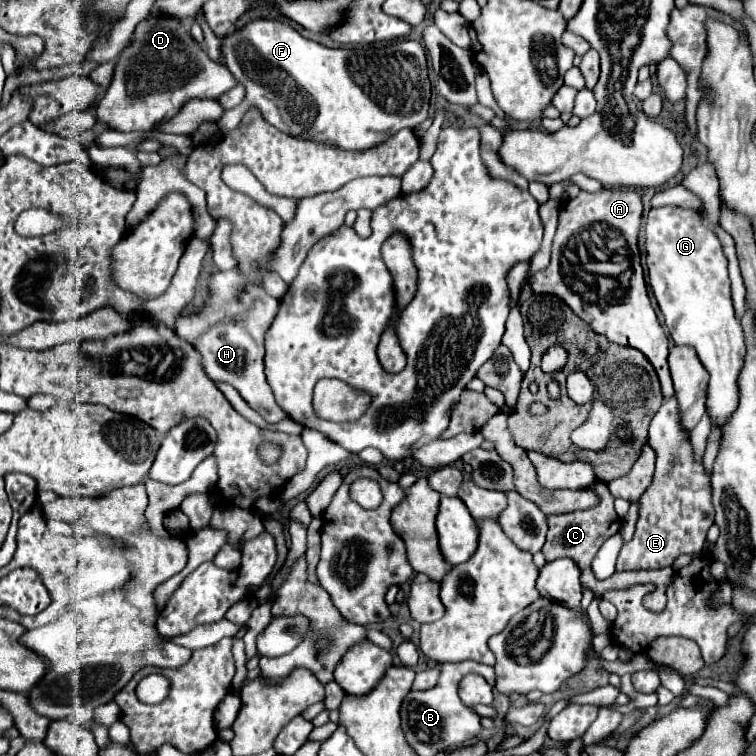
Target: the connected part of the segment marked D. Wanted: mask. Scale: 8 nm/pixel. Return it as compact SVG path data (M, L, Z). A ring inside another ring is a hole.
M153 15L135 29L135 41L119 55L113 83L99 101L95 117L115 131L151 131L157 124L175 117L191 99L219 99L235 87L231 71L209 59L181 27L179 19Z

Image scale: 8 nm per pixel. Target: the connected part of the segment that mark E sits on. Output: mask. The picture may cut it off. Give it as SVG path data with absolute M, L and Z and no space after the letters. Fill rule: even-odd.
M675 397L665 401L653 417L649 425L649 445L657 453L655 475L647 491L639 497L635 533L619 551L617 571L671 567L679 555L703 549L707 529L715 519L715 509L711 505L711 479L703 461L693 457L689 431L681 425L681 411Z

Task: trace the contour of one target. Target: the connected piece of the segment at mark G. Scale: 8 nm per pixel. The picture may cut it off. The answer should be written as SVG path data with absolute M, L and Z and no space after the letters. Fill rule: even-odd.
M667 205L651 209L647 215L645 253L649 283L675 345L691 345L711 375L707 409L711 421L721 427L737 407L737 377L745 357L743 329L735 317L721 241L701 223L697 211Z

